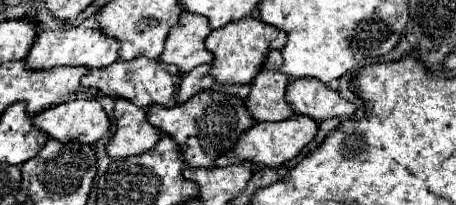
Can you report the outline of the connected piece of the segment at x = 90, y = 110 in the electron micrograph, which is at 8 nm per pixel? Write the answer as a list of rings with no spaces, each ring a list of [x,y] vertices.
[[[72,100],[72,102],[64,102],[58,106],[52,106],[48,110],[42,110],[40,114],[34,116],[34,124],[40,130],[44,130],[48,136],[52,136],[60,142],[78,140],[84,144],[96,144],[110,130],[110,116],[106,114],[104,106],[98,100]]]

